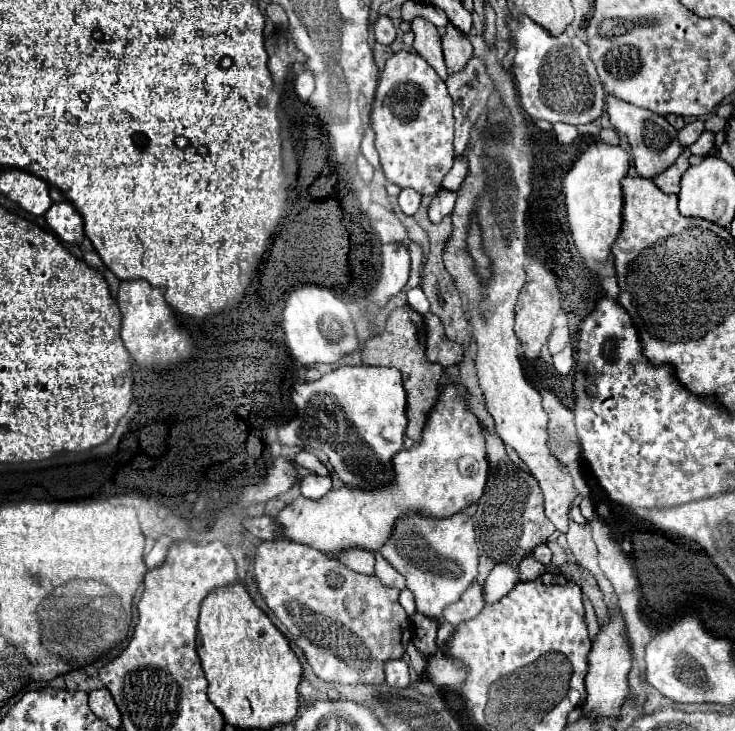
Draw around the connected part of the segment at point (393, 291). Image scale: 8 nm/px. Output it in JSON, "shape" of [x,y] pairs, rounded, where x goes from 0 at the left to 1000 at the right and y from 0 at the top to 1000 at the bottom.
{"shape":[[[546,332],[521,335],[518,352],[521,352],[518,382],[502,401],[502,409],[516,406],[516,423],[524,420],[524,415],[551,393],[556,379],[556,365],[559,365],[556,341]]]}

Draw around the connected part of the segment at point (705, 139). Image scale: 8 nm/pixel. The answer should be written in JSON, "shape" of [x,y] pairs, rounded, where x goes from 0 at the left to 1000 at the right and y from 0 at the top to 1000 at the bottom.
{"shape":[[[956,179],[954,187],[943,198],[937,198],[940,212],[954,212],[954,215],[965,212],[970,204],[970,193],[973,193],[973,185],[967,179]]]}

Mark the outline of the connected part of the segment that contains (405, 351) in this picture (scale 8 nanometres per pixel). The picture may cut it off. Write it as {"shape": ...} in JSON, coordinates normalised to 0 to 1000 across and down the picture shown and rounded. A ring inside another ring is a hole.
{"shape":[[[556,417],[535,423],[527,434],[524,450],[499,466],[494,477],[497,499],[524,499],[537,502],[548,510],[548,527],[554,535],[554,598],[562,603],[573,601],[576,584],[581,579],[586,557],[597,549],[597,521],[603,516],[603,502],[581,494],[578,488],[578,442],[570,428],[565,428]]]}

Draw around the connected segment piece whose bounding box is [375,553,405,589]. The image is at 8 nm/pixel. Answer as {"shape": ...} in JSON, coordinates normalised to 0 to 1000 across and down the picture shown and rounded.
{"shape":[[[513,756],[513,770],[510,770],[510,787],[518,792],[521,800],[527,803],[540,803],[540,806],[551,806],[551,789],[535,778],[516,756]]]}

